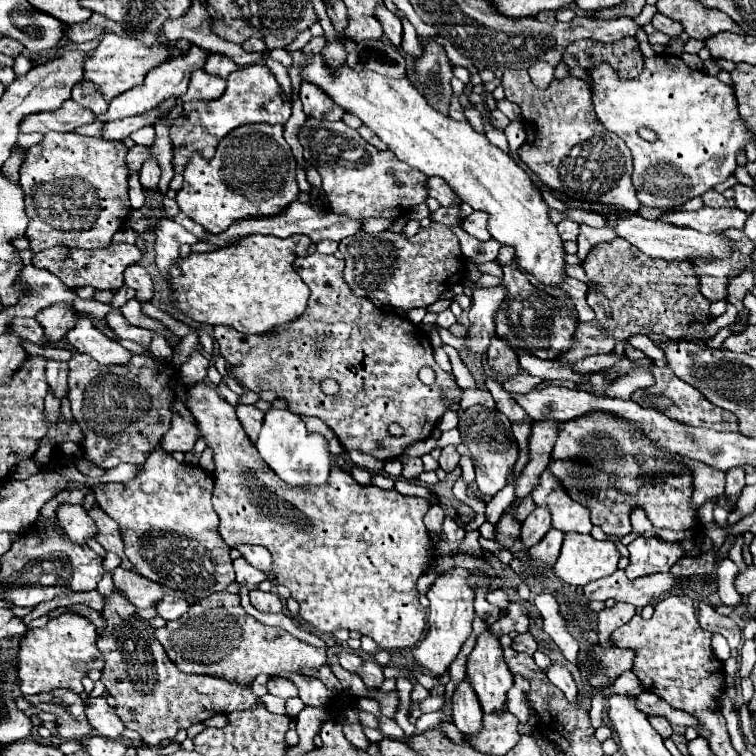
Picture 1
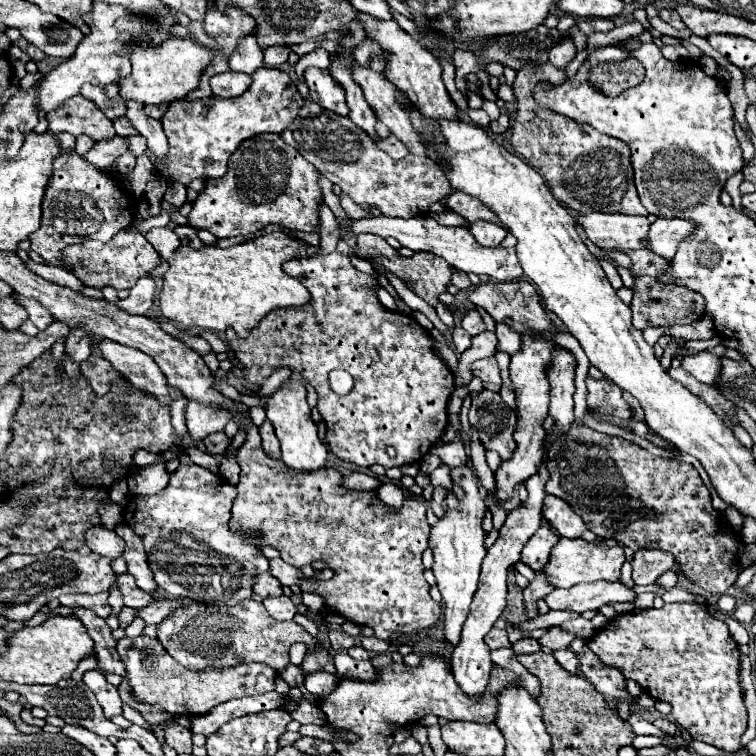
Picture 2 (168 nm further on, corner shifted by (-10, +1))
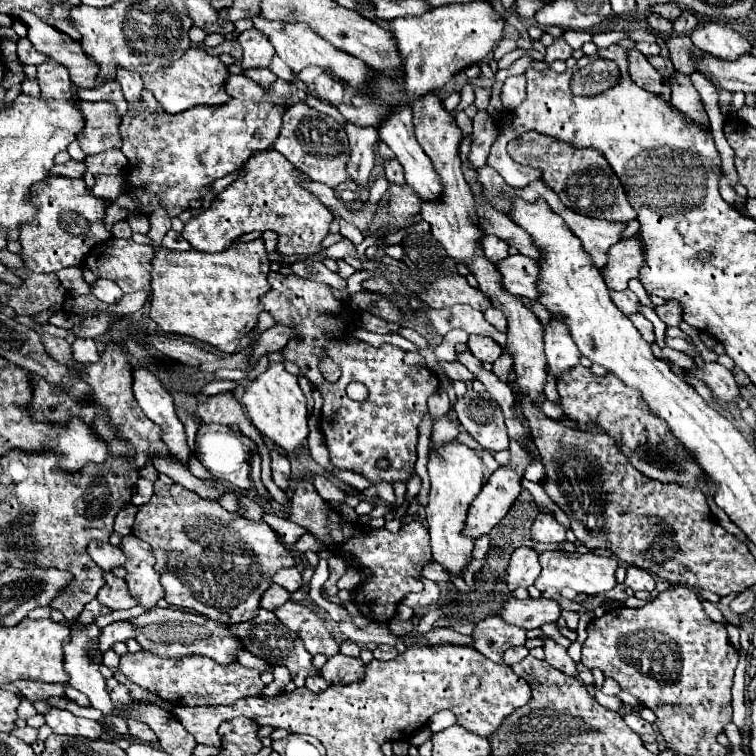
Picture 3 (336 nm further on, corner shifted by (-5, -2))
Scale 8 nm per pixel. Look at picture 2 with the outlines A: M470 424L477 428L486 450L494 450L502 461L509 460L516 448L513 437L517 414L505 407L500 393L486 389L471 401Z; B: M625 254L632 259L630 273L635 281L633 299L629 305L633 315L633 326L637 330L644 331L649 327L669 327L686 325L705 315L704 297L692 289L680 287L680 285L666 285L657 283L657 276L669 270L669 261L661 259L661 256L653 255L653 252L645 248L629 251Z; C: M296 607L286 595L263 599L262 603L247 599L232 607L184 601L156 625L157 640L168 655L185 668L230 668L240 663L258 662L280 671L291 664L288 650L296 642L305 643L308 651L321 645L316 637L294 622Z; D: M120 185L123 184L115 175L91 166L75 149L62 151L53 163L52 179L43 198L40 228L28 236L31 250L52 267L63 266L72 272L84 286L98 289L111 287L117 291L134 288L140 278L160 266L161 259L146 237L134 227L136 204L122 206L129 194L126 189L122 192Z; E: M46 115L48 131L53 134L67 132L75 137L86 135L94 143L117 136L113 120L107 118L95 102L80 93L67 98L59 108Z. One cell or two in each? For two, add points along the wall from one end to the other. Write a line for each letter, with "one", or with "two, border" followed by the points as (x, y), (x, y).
A: one
B: one
C: two, border (263, 602), (267, 613), (273, 619), (279, 621), (292, 620)
D: two, border (133, 226), (120, 229), (108, 241), (87, 240), (68, 245), (62, 251), (62, 265)
E: one

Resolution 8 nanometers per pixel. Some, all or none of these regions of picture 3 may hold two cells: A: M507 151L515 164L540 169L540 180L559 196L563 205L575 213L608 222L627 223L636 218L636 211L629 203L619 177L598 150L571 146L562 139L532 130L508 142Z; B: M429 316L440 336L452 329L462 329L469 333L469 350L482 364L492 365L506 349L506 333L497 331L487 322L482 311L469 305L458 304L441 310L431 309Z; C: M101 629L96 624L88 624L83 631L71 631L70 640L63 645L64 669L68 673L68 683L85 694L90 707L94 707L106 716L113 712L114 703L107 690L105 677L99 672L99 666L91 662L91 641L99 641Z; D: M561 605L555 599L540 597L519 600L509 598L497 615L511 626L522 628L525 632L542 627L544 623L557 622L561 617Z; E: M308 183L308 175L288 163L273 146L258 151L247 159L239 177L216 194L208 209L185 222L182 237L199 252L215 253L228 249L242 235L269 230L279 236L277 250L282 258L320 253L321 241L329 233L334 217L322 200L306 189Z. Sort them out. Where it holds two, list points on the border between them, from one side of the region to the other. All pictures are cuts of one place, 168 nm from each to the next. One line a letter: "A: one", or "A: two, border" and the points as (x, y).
A: one
B: two, border (469, 335), (485, 335), (492, 338), (504, 349)
C: one
D: one
E: one

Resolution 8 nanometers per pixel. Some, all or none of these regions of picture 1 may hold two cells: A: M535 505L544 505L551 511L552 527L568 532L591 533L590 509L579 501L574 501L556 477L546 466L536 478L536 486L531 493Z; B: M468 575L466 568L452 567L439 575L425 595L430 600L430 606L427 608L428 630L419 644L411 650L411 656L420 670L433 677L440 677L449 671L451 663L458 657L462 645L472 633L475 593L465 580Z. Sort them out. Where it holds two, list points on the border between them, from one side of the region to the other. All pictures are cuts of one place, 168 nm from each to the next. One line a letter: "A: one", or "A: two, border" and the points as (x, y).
A: one
B: one

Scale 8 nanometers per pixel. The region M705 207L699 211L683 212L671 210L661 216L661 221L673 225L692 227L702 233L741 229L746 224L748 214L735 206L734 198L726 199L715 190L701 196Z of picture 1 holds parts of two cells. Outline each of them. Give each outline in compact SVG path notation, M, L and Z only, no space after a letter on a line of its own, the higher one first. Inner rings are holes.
M711 190L709 192L704 193L701 196L702 201L704 201L705 207L710 208L719 208L719 207L732 207L735 206L734 198L726 199L721 193L718 193L715 190Z
M736 206L710 208L702 207L699 211L683 212L671 210L661 216L661 221L673 225L692 227L702 233L726 231L730 228L741 229L746 224L748 214Z

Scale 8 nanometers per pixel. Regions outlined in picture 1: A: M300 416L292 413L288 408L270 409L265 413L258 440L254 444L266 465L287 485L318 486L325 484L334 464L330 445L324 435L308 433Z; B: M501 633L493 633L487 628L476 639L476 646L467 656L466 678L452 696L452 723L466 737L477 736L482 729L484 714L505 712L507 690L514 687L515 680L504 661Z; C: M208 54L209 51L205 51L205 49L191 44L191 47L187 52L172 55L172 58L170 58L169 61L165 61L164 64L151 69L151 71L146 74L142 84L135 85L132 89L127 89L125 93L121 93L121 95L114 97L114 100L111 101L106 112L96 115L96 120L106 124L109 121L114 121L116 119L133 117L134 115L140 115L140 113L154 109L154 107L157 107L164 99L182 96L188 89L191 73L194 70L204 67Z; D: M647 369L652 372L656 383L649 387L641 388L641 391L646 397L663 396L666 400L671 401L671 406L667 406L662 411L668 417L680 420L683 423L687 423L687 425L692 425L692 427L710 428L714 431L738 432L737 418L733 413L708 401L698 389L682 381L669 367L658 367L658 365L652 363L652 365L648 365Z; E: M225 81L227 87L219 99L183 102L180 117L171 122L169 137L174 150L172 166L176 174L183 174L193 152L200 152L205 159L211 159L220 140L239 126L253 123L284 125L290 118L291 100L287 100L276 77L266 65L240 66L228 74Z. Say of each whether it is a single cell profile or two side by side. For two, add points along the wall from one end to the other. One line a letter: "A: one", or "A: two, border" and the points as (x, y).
A: one
B: two, border (466, 679), (477, 696), (485, 713)
C: one
D: one
E: one

